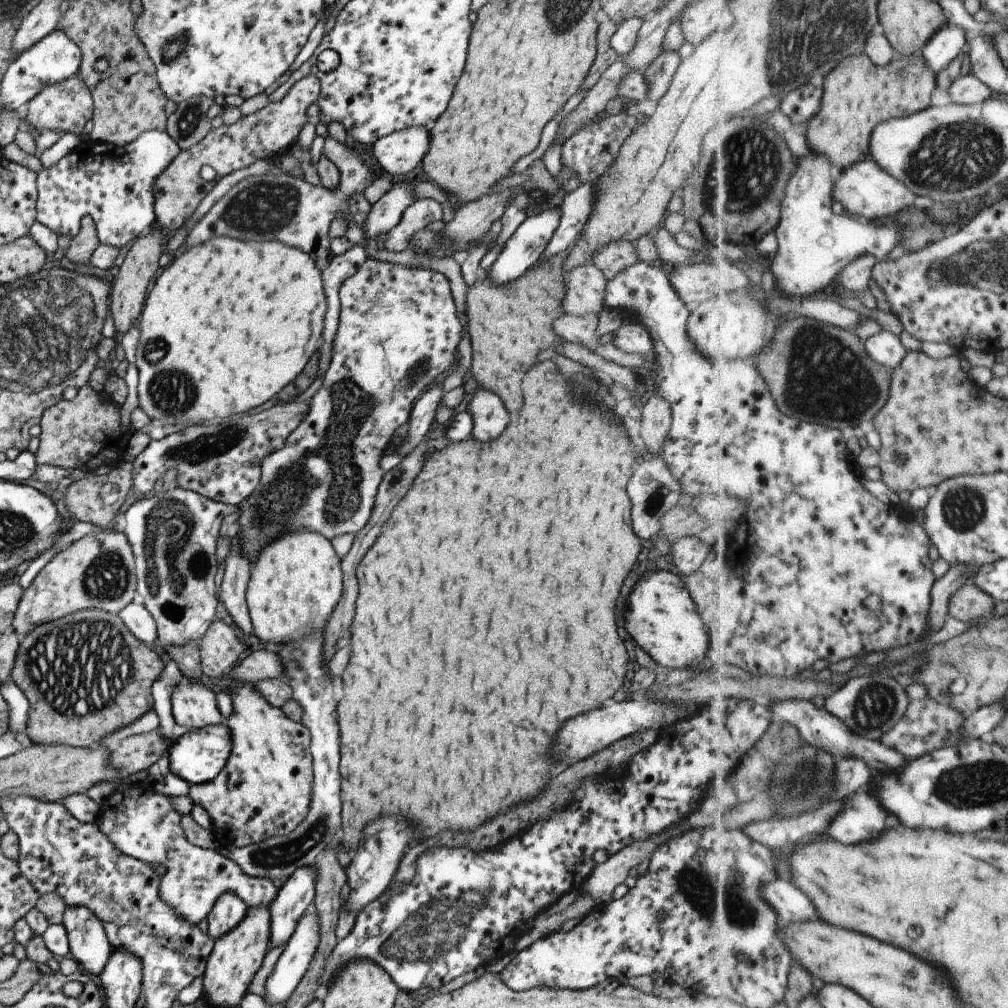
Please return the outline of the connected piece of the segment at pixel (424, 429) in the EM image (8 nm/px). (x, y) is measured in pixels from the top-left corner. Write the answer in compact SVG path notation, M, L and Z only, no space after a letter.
M432 384L429 390L424 392L422 396L415 401L409 418L408 433L403 443L398 447L392 448L401 456L406 456L411 450L420 445L426 437L426 433L430 430L432 422L434 422L438 405L441 404L442 389L441 384Z

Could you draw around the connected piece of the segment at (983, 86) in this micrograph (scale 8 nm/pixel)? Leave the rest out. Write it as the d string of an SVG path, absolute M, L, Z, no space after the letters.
M976 73L963 74L951 86L951 100L959 105L977 105L992 98L994 91Z

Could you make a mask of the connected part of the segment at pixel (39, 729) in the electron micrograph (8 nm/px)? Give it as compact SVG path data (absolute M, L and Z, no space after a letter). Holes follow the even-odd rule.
M84 609L60 620L35 626L22 637L11 677L28 699L25 731L34 745L86 748L111 732L134 722L153 708L153 684L163 668L164 662L160 656L138 638L134 638L116 614L106 614L102 609ZM80 704L86 704L86 714L78 714ZM86 720L92 720L92 734L86 734Z

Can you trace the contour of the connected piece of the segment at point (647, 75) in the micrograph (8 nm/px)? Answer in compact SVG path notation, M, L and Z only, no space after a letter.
M660 50L660 54L646 69L639 72L647 84L647 98L658 102L666 94L673 74L681 63L678 51Z

